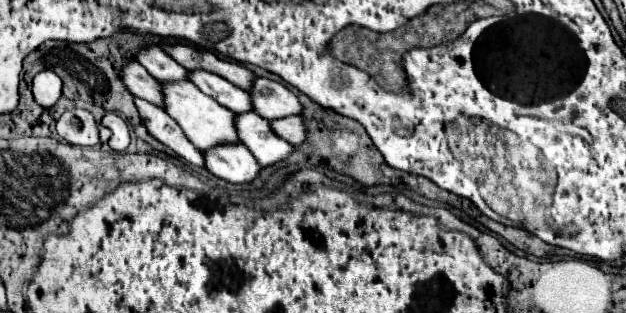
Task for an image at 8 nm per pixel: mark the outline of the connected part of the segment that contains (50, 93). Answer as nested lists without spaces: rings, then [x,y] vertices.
[[[40,71],[40,75],[34,77],[34,83],[32,83],[32,93],[34,93],[34,99],[40,107],[48,109],[52,107],[60,95],[62,95],[62,81],[60,77],[54,73],[54,71]]]

